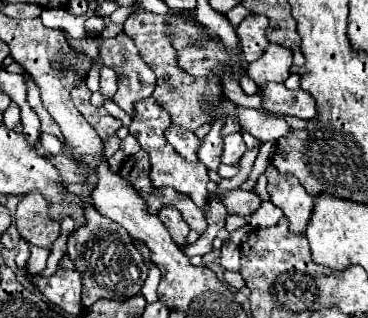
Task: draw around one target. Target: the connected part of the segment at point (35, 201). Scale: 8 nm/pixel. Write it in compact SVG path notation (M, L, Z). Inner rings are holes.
M28 193L18 203L16 229L32 245L48 249L52 249L52 243L60 235L60 227L48 219L48 203L44 203L40 193Z

